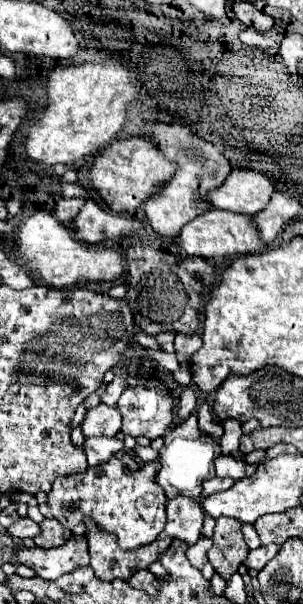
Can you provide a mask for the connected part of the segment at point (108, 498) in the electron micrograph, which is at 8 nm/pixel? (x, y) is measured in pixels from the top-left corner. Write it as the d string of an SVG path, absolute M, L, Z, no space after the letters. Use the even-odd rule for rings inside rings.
M112 457L108 463L88 467L84 473L56 479L48 493L48 505L54 517L66 517L66 521L76 521L76 515L90 515L98 527L118 537L122 549L136 549L156 541L166 523L166 497L156 487L158 469L158 461L144 463L140 469L128 469L120 457Z

